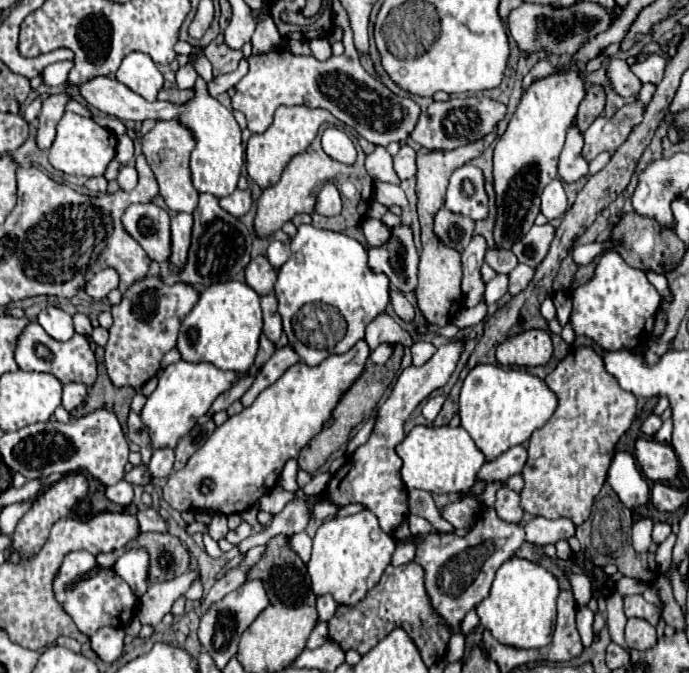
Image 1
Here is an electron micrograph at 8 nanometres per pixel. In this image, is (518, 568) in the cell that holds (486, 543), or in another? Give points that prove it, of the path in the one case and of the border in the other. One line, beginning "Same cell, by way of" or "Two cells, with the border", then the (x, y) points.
Two cells, with the border (477, 608), (480, 601), (483, 601), (490, 594), (496, 571), (508, 559), (515, 556)

